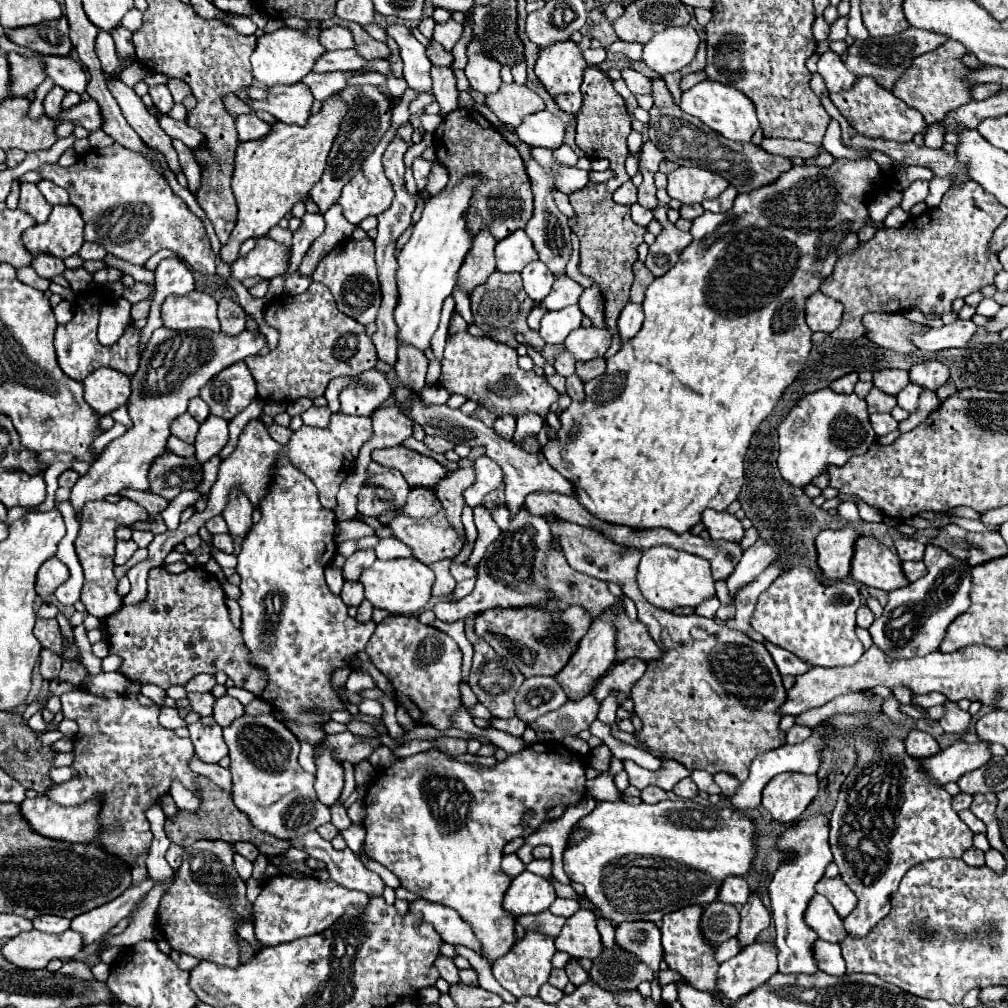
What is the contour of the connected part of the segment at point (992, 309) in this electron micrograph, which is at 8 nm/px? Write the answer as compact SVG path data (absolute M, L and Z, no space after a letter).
M984 298L978 306L976 306L976 314L982 314L982 316L992 316L1000 310L1000 304L996 304L992 298Z

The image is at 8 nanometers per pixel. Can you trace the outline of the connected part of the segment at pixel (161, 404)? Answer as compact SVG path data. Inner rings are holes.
M168 328L154 330L144 356L140 358L140 368L132 376L132 396L128 402L128 412L130 412L134 426L118 440L112 440L106 446L106 450L100 454L100 458L96 458L96 462L90 466L90 470L84 476L80 476L80 480L72 488L72 496L70 496L70 502L74 504L76 512L80 514L84 502L104 500L108 494L118 494L124 488L150 492L148 490L148 468L154 462L154 458L158 458L158 454L164 454L164 450L166 450L166 442L170 438L170 422L186 412L188 402L194 396L198 396L200 388L212 376L216 376L218 372L222 372L224 368L232 366L238 360L244 360L248 356L258 354L264 346L266 346L266 338L262 334L252 332L252 330L244 330L238 336L228 336L224 332L212 334L210 330L188 330L188 332L178 332L178 330L168 330Z

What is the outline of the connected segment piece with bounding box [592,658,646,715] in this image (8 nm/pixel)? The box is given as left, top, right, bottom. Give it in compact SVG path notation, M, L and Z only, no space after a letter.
M630 658L622 664L616 664L602 680L600 684L596 686L596 690L592 692L594 698L600 698L600 702L610 694L610 690L618 690L618 692L624 692L626 694L626 700L624 700L622 707L626 709L631 715L635 715L634 703L630 698L630 692L632 686L636 684L636 680L644 674L646 670L646 664L638 658Z

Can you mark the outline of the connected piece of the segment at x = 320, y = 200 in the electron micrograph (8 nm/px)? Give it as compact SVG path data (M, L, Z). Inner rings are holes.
M346 86L342 92L338 92L342 100L348 104L348 114L340 126L340 132L334 140L334 146L328 154L328 166L310 190L310 200L318 206L318 212L324 214L340 196L342 188L352 180L352 176L360 170L362 162L372 154L384 132L390 128L390 116L392 116L392 104L388 96L378 86Z

